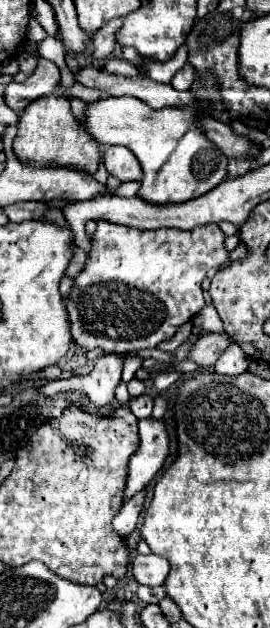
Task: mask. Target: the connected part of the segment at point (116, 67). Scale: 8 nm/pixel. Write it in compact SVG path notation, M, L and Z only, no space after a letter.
M112 58L102 66L102 70L112 72L112 74L122 74L122 76L138 76L138 68L122 58Z

